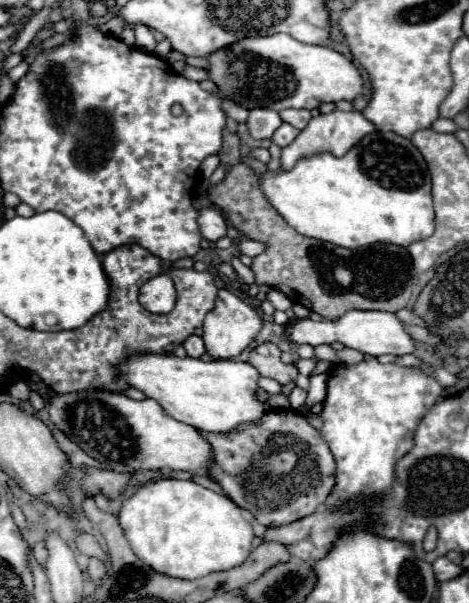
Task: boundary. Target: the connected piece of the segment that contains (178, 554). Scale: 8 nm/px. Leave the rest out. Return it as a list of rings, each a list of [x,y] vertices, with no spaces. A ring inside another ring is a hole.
[[[159,479],[155,483],[139,487],[121,507],[119,525],[133,549],[133,553],[147,563],[155,573],[177,579],[199,579],[213,571],[227,571],[241,565],[251,553],[253,527],[243,517],[243,511],[231,503],[223,493],[205,489],[193,481]]]

